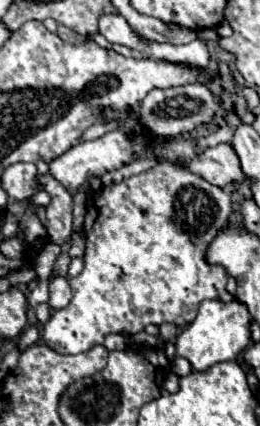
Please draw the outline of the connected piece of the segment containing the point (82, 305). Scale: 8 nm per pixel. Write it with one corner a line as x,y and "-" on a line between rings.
167,161
157,163
147,173
103,187
87,207
85,267
77,277
69,279
73,299
65,309
55,311
45,323
43,341
57,353
83,353
103,343
109,333
133,335
143,331
149,323
173,323
185,327
197,317
197,307
205,299
233,301
235,297
225,289
229,279
225,269
205,261
207,245
217,231
227,225
229,215
231,197
221,187
211,185
201,175
189,173
187,169
177,169

